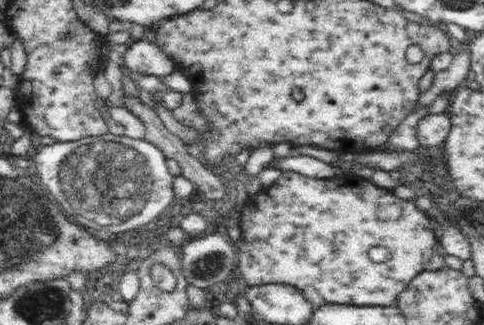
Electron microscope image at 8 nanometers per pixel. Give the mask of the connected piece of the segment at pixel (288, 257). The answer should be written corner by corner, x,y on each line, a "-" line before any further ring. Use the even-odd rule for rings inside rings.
284,172
283,175
271,186
263,187
259,192
253,194
242,206
241,228
245,233
245,240
238,242
241,258
239,258
239,268
243,274
246,284
258,285
269,283
285,283
293,285
313,307
320,307
327,303
353,306
378,306
378,308
389,308
394,306
398,294
405,288
406,284
416,275
425,271
425,266
429,266
429,260
433,258
434,246
437,246
437,237
434,233
436,221
417,208
415,203
400,199
392,191
377,187
375,183
359,177
353,172
340,176
331,176
327,179
316,179
310,176
303,176
295,172
-
373,246
388,246
391,256
388,260
375,263
369,258
369,250

